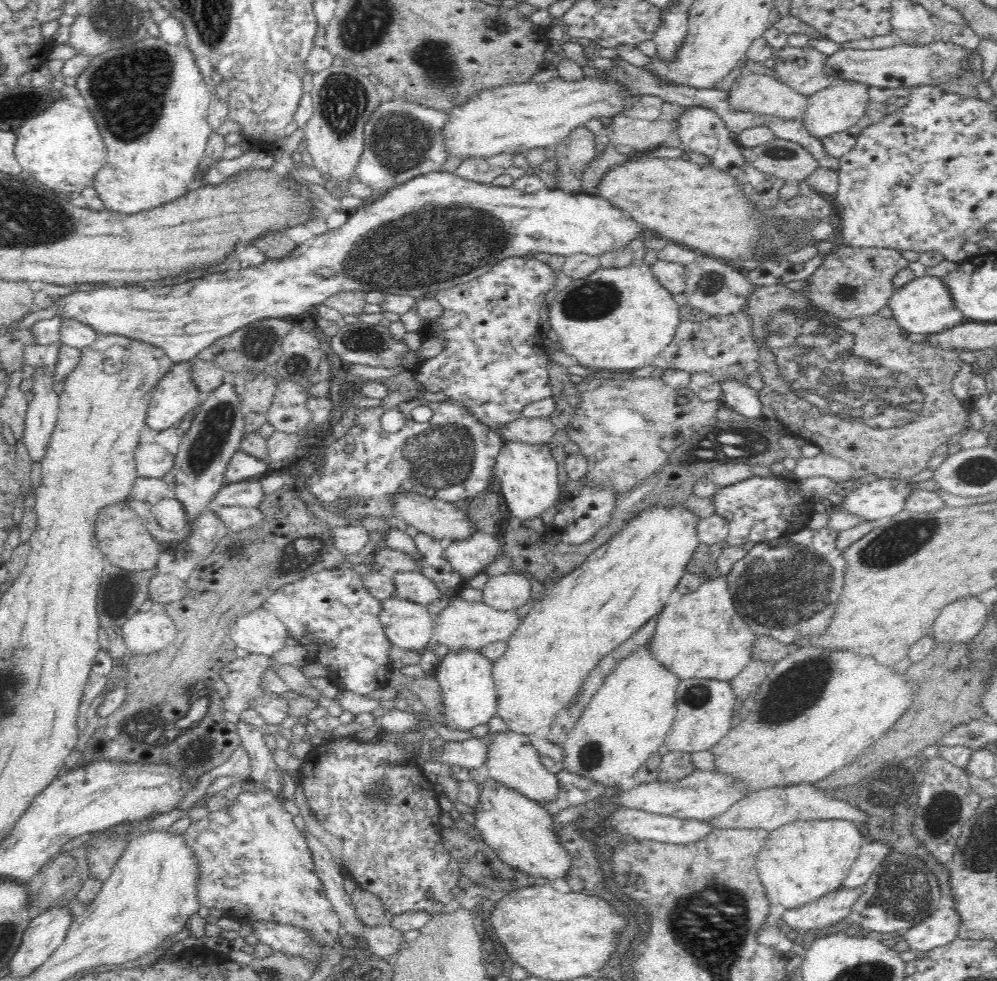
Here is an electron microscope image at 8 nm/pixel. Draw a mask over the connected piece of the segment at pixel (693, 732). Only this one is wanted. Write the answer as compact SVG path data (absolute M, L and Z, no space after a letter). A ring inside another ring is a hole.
M682 680L677 688L677 714L664 744L670 751L690 754L711 750L718 741L732 729L733 711L736 710L736 696L728 681Z

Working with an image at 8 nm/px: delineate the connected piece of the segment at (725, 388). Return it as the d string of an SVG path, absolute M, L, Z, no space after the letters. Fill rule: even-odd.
M732 379L722 381L720 384L723 392L723 405L732 408L737 418L762 418L763 404L760 402L758 391L748 384Z

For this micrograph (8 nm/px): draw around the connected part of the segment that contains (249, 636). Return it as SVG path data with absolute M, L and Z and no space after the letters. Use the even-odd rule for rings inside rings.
M263 606L238 618L230 630L236 646L269 659L286 646L288 637L284 622Z

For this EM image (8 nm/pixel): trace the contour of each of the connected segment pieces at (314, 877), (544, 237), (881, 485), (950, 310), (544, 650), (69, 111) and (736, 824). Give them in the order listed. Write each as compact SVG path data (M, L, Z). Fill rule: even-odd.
M238 722L238 735L240 735L241 746L245 748L247 754L250 756L250 781L256 781L256 792L241 792L235 798L231 798L227 801L228 806L222 810L212 811L205 818L199 820L198 822L192 823L189 828L185 831L183 836L185 836L188 842L188 848L192 849L193 855L195 856L195 864L197 866L197 897L199 900L199 906L206 906L206 908L224 908L224 909L238 909L238 918L242 916L248 916L248 920L268 920L270 922L276 922L280 924L289 924L300 929L304 929L314 941L318 941L320 945L326 945L328 947L333 947L338 938L342 934L340 917L336 914L333 904L328 900L326 896L326 891L324 890L324 883L318 877L318 873L314 871L314 859L312 856L312 851L308 847L305 836L296 828L294 824L294 816L280 803L280 799L277 797L282 790L282 778L279 775L279 770L275 761L273 760L272 752L266 746L264 740L265 734L262 732L261 728L253 726L252 724L247 724L246 722Z
M446 171L430 172L428 174L416 176L404 184L400 184L391 188L384 194L383 198L374 200L372 204L363 205L356 209L356 214L352 214L348 217L348 221L338 230L328 230L325 234L315 235L310 238L304 244L300 244L294 252L287 255L285 258L280 259L268 259L267 262L260 264L258 267L244 268L241 270L228 270L228 272L218 272L216 274L208 274L206 278L196 278L196 280L190 280L186 282L186 286L192 286L188 292L178 292L178 296L174 296L172 292L170 294L154 294L154 288L146 288L146 290L140 290L135 285L114 285L112 288L99 287L82 287L78 291L71 293L69 296L62 296L54 302L54 307L57 308L57 319L60 318L71 318L77 320L82 324L91 326L97 332L103 332L104 334L116 334L118 336L125 336L126 338L140 340L144 343L162 348L165 354L174 363L182 363L183 361L192 361L198 354L201 354L208 346L215 344L223 336L228 336L232 332L240 330L243 326L256 322L257 320L267 318L281 318L286 319L287 316L297 317L301 319L302 314L306 310L310 310L312 306L318 306L332 295L338 294L338 292L362 292L364 294L368 292L382 292L386 295L402 294L412 296L417 299L424 299L434 295L444 288L453 288L458 284L465 284L470 280L475 280L480 276L486 275L496 264L500 261L511 258L524 256L530 253L546 253L550 255L560 255L563 257L572 256L572 254L584 253L589 256L602 256L606 252L612 252L612 250L626 250L633 240L638 238L640 234L640 228L638 224L628 217L625 216L623 210L615 208L610 201L604 197L598 197L595 194L588 193L567 193L562 189L548 189L542 188L538 192L524 193L522 190L516 187L503 187L503 186L492 186L491 184L477 183L472 180L466 180L456 173L450 173ZM328 267L334 271L334 276L331 278L322 278L316 274L321 268Z
M876 479L842 499L837 510L848 511L862 517L862 521L882 522L904 510L906 498L914 492L913 482L904 479Z
M925 275L912 280L900 288L899 292L894 291L886 305L892 309L896 323L909 333L934 334L954 328L967 321L964 313L954 305L954 297L945 286L943 278L938 278L938 276Z
M684 504L672 505L671 507L656 507L651 506L649 509L644 509L636 518L628 521L628 524L615 534L608 542L605 542L602 546L599 546L592 554L588 555L588 558L572 572L564 575L560 578L551 588L548 589L546 595L542 597L538 602L534 603L529 609L522 613L522 622L518 624L518 630L508 638L508 646L506 646L506 652L500 658L494 660L494 668L492 668L492 677L494 677L494 683L496 684L498 694L498 713L497 716L503 719L503 722L508 724L508 727L516 733L522 735L530 735L540 730L540 728L551 727L554 720L558 717L558 714L570 704L570 700L576 696L578 688L585 683L587 676L590 674L590 670L608 654L612 652L614 648L618 648L624 640L628 640L632 634L636 634L648 620L652 620L654 616L658 616L662 612L662 608L666 606L668 597L671 592L676 590L680 578L687 574L686 566L693 561L701 561L703 555L703 547L700 545L700 539L698 539L698 517L694 509L686 507Z
M60 98L46 112L34 116L16 130L14 154L23 173L36 180L38 185L73 196L93 184L96 172L106 162L107 146L98 132L92 112Z
M800 783L750 792L742 800L738 800L736 804L732 804L730 810L724 816L712 818L710 824L718 826L718 828L764 828L764 830L776 830L780 826L795 821L831 819L850 820L856 825L868 825L870 822L866 812L854 808L852 804L848 804L844 800L836 800L830 791L819 789L812 783Z

